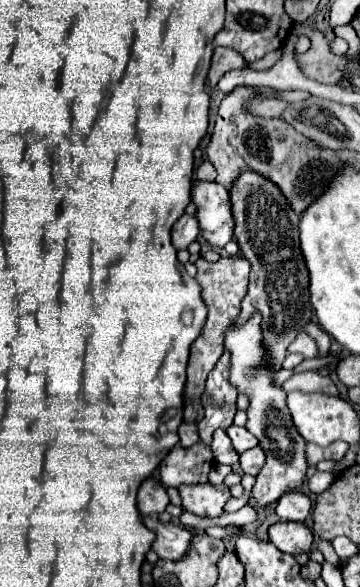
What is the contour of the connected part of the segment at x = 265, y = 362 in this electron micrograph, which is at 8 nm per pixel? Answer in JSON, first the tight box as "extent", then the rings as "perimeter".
{"extent":[223,312,307,504],"perimeter":[[[253,312],[245,324],[233,322],[223,336],[225,350],[231,354],[231,384],[237,388],[239,394],[249,398],[247,408],[247,424],[245,428],[259,438],[259,446],[263,448],[267,460],[261,472],[255,476],[253,498],[257,504],[271,504],[279,500],[287,490],[295,490],[303,484],[307,474],[307,456],[305,456],[305,440],[293,426],[289,408],[287,408],[287,394],[281,386],[275,386],[275,372],[271,370],[271,358],[263,342],[261,330],[261,314]]]}

